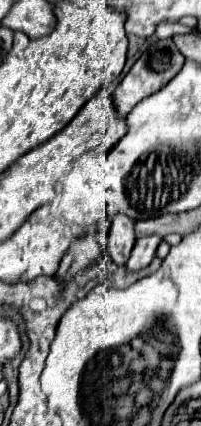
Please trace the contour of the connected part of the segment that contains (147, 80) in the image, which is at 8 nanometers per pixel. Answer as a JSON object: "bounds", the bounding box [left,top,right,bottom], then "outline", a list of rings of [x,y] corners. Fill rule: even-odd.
{"bounds":[111,40,185,118],"outline":[[[159,40],[151,50],[147,50],[135,64],[133,68],[127,72],[127,76],[121,80],[121,84],[113,90],[111,98],[113,98],[113,108],[117,110],[117,116],[125,118],[127,112],[139,104],[143,98],[159,92],[159,88],[167,86],[167,82],[179,72],[179,68],[183,66],[185,58],[181,56],[181,52],[175,48],[175,44],[171,40]]]}

